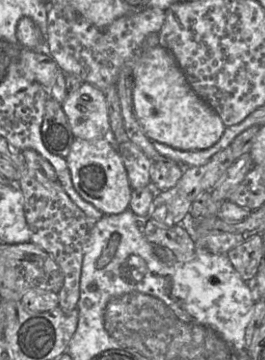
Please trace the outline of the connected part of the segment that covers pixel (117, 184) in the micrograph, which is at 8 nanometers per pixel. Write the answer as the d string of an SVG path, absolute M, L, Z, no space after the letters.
M109 133L97 140L75 138L65 159L73 187L85 201L94 205L104 215L121 214L129 209L133 189L117 146L110 139Z

